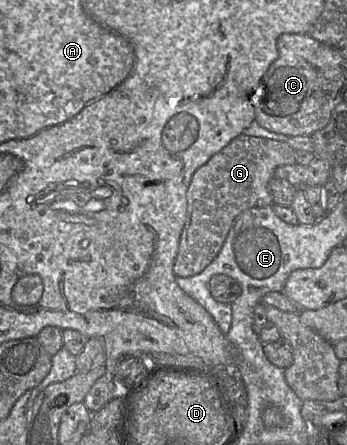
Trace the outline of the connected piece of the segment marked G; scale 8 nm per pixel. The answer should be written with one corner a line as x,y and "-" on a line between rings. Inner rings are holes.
240,134
227,146
198,168
186,193
187,213
180,236
178,254
173,272
178,277
191,277
201,273
219,254
235,218
243,211
274,204
268,184
277,167
296,164
295,150
287,143
268,138

